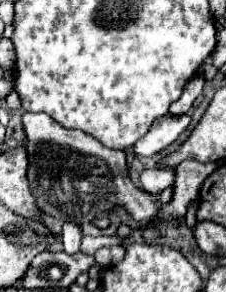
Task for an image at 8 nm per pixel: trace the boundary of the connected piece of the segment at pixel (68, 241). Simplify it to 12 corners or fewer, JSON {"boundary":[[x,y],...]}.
{"boundary":[[63,224],[63,250],[77,254],[81,244],[79,226]]}

